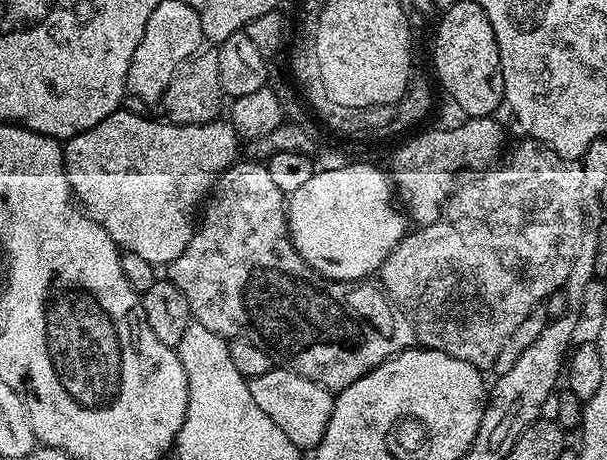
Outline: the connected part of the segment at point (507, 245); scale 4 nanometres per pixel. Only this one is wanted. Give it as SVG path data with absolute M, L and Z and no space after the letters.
M523 139L511 153L511 165L502 165L480 172L475 189L460 191L461 204L475 201L472 209L455 209L447 221L439 219L433 225L408 232L393 247L377 274L383 279L381 285L387 296L410 319L420 346L445 351L445 355L453 355L480 371L490 370L509 335L547 298L562 290L583 234L583 167L579 161L566 161L549 146Z

